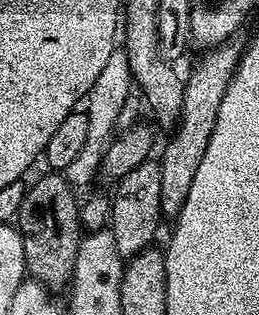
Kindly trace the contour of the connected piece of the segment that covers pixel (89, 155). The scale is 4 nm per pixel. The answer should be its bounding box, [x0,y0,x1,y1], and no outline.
[64,50,133,190]

